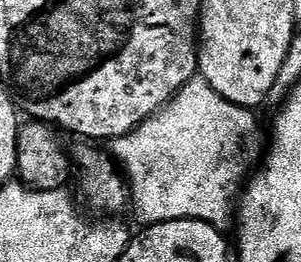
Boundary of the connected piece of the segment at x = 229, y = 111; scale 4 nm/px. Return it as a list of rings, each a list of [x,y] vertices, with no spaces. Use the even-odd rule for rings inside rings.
[[[197,75],[155,117],[111,142],[111,154],[128,178],[130,201],[139,224],[147,227],[162,222],[192,220],[205,221],[218,230],[225,230],[231,219],[233,222],[238,198],[249,180],[250,170],[262,157],[256,115],[253,110],[222,99],[204,77]]]

